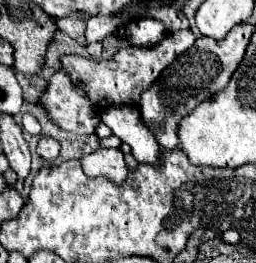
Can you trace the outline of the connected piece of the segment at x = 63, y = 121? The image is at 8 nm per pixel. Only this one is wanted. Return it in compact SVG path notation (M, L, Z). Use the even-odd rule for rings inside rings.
M64 71L52 75L50 83L40 95L38 107L46 111L48 119L56 127L68 133L90 135L100 123L100 113L96 113L94 105L86 101L84 91L78 91L76 85L70 83L70 77Z

